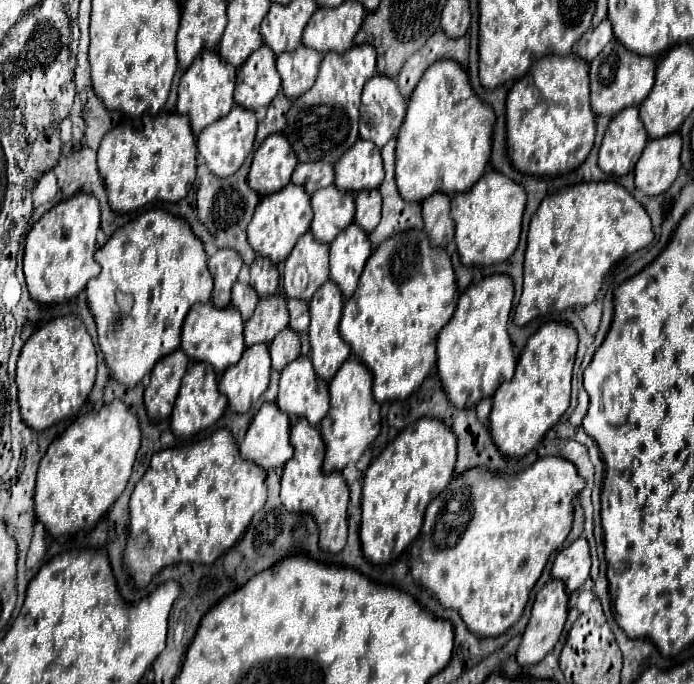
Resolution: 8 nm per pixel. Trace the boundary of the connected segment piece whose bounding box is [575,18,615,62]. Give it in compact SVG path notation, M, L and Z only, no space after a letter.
M605 18L597 28L589 28L589 30L583 34L583 38L579 38L575 52L577 52L579 58L591 62L591 60L607 46L607 42L611 42L611 38L615 38L615 36L613 36L613 26L611 26L611 22Z

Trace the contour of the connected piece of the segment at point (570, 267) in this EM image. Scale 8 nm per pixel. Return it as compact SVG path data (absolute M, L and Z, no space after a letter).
M617 182L573 184L543 198L529 226L525 282L513 322L525 326L549 310L593 302L609 268L651 240L653 230L645 208Z

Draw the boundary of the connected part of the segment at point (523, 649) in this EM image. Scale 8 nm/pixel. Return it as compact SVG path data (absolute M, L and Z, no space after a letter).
M551 580L537 592L533 608L531 608L531 620L523 632L523 640L517 650L517 662L521 666L535 666L553 650L553 646L559 640L559 634L565 626L567 612L569 612L569 594L563 586L563 580Z

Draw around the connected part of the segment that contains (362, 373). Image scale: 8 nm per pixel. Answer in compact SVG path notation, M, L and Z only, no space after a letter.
M355 356L347 358L343 366L337 370L335 378L329 382L331 392L331 408L327 416L321 420L319 430L325 440L325 462L323 472L341 472L349 462L357 462L363 452L371 446L371 442L379 434L381 416L379 416L379 404L373 400L371 392L371 374L367 366L363 366Z

